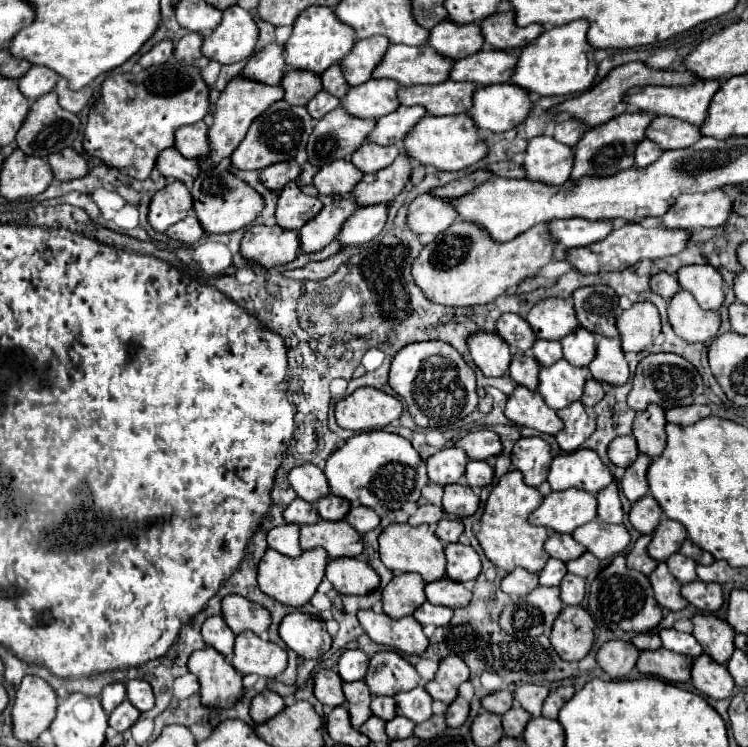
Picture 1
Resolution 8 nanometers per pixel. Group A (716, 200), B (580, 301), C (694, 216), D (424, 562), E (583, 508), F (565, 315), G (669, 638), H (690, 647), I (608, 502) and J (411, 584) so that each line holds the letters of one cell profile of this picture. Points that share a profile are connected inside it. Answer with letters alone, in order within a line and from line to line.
A C
B
D
E
F
G H
I
J

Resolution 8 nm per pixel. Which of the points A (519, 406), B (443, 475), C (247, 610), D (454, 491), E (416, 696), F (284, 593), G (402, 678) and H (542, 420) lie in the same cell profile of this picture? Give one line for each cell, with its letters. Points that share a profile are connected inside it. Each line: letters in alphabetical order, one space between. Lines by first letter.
A H
B
C
D
E
F
G

